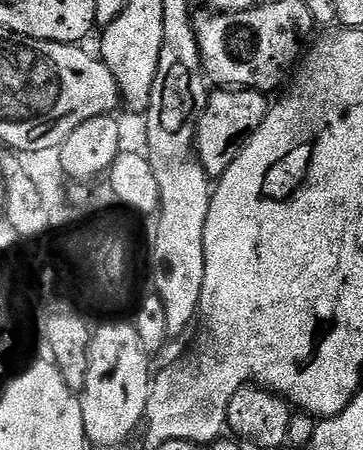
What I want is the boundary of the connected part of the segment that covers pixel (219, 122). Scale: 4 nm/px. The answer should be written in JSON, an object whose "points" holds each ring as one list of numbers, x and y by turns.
{"points":[[218,89,207,98,206,107,198,122,194,146,203,170,211,177,220,177,236,161,248,140,260,129,268,110,268,99,261,91]]}

